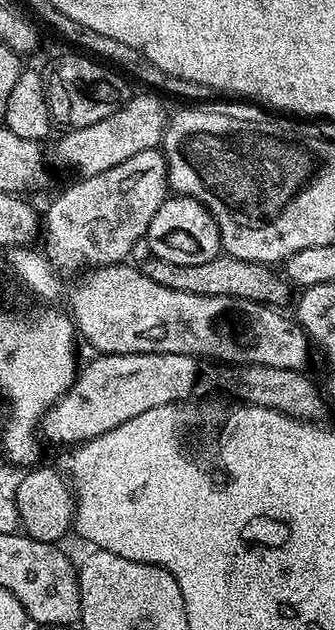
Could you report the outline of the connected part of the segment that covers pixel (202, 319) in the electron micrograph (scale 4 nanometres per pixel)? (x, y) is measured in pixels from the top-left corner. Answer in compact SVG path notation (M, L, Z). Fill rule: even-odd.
M118 264L116 266L99 266L88 269L81 280L81 283L69 294L69 310L71 321L76 333L85 337L85 342L89 346L94 346L97 354L192 354L198 360L205 358L218 358L221 364L252 364L254 366L270 366L271 368L283 368L284 370L306 369L309 362L309 349L311 343L305 329L292 317L284 318L280 309L272 306L265 306L262 302L252 302L242 298L232 298L231 296L199 296L195 292L175 292L175 288L163 288L163 284L155 284L136 265Z

